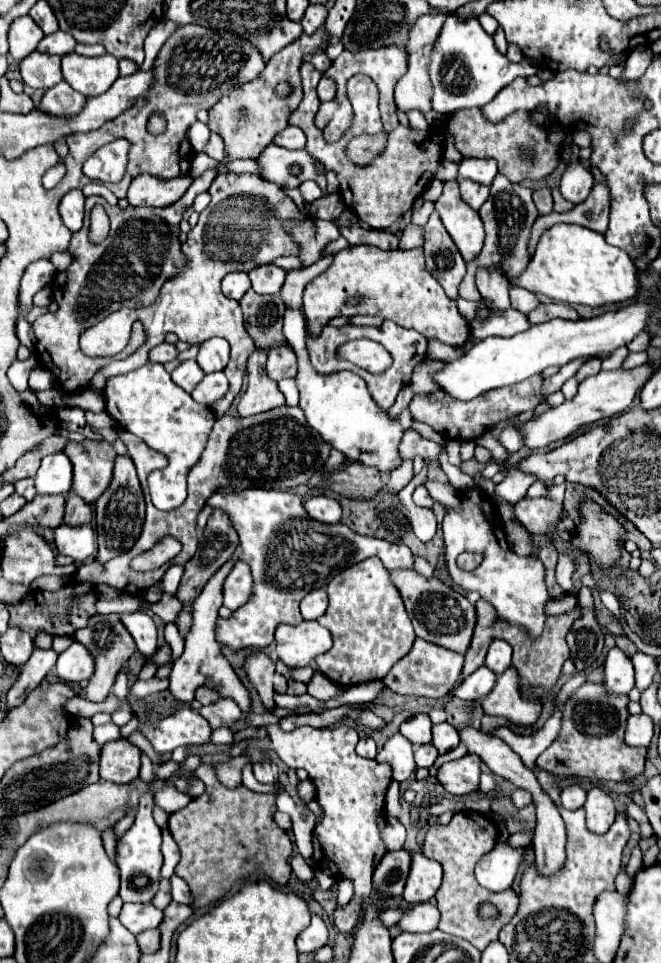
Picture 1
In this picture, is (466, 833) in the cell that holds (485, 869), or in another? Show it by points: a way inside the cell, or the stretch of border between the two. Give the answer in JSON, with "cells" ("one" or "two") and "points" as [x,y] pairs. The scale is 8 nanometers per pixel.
{"cells":"two","points":[[498,843],[488,853],[480,856],[474,868],[474,874],[477,883],[489,891],[501,892],[511,888]]}

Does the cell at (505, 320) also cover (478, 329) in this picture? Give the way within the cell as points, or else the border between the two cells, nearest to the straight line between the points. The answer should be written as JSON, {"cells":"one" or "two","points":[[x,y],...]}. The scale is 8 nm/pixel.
{"cells":"one","points":[[491,327]]}

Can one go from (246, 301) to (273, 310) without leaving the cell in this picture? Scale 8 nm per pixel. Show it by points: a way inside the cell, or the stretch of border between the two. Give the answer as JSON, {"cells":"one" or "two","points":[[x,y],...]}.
{"cells":"one","points":[[259,302]]}

